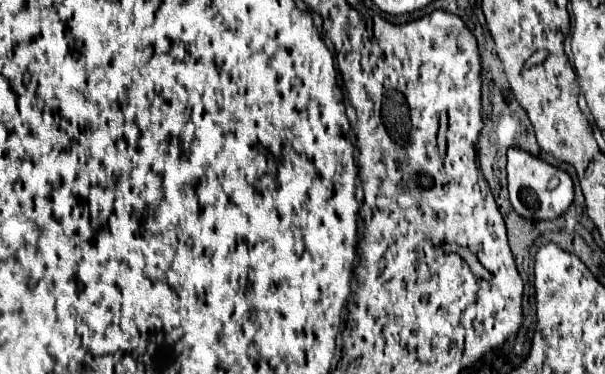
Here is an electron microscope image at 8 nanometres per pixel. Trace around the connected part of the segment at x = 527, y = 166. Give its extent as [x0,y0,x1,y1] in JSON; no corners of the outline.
[508,147,574,221]

